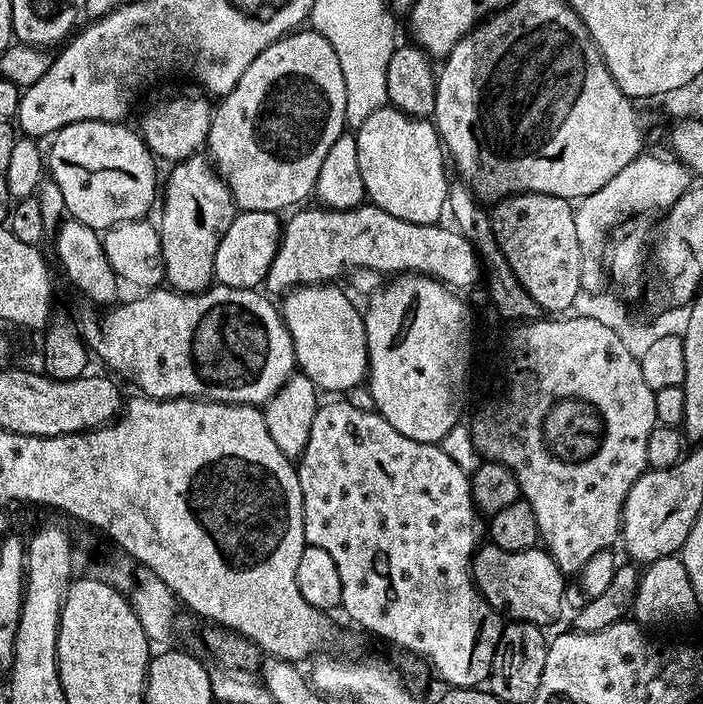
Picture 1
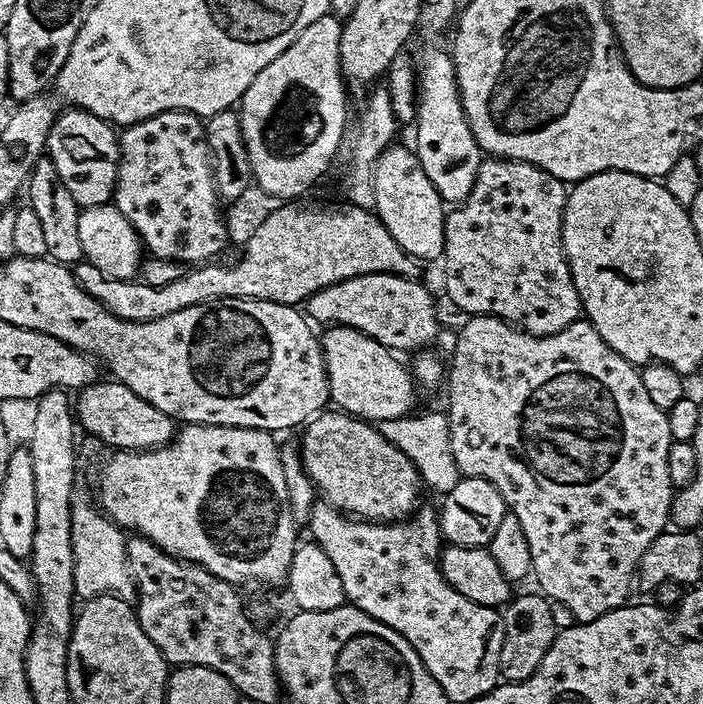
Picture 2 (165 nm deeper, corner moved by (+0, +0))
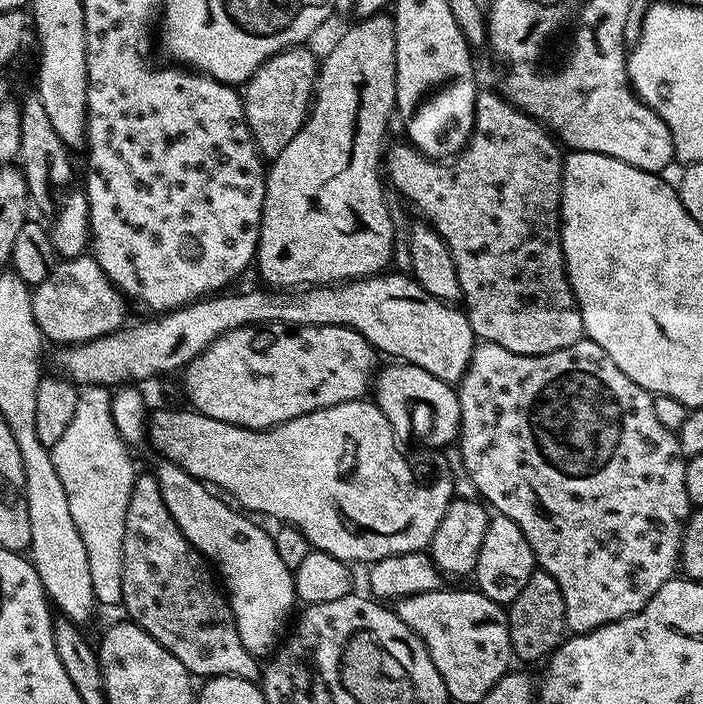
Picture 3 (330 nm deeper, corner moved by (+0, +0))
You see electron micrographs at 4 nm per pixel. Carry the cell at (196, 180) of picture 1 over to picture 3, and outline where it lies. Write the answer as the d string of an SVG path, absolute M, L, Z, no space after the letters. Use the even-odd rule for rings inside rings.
M297 46L274 54L269 60L262 62L258 70L254 70L254 74L243 85L244 120L248 123L252 139L265 161L271 162L278 154L282 154L282 150L286 150L286 142L290 142L290 138L294 138L298 130L303 128L304 121L308 118L310 105L314 100L317 75L318 56L316 60L315 54L308 49L308 46Z

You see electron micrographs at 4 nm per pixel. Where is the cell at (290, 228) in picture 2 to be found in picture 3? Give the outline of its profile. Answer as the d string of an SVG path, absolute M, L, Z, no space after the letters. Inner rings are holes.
M85 254L75 256L73 260L61 259L53 264L52 273L41 284L32 288L32 305L34 306L34 322L38 322L40 335L45 341L56 343L56 346L71 346L73 344L85 344L87 340L93 340L99 336L105 336L118 328L125 327L124 320L125 297L119 288L98 266L95 256Z

